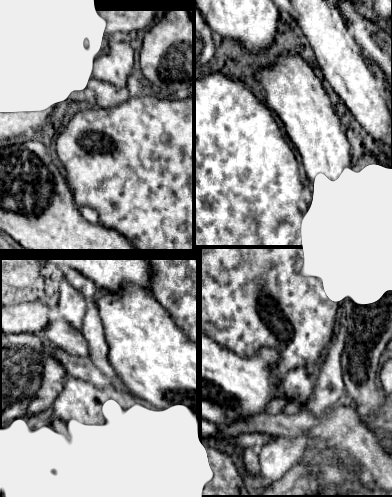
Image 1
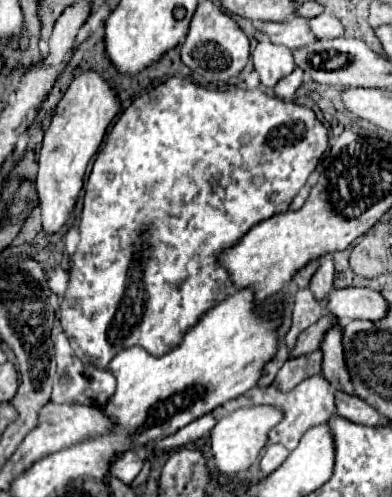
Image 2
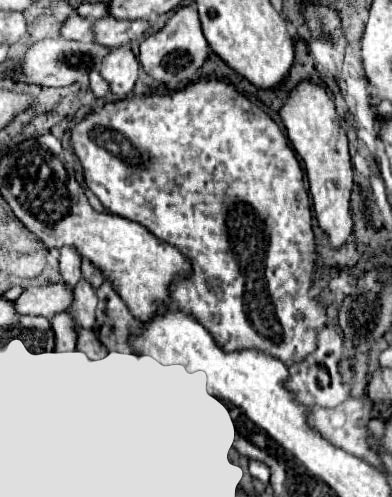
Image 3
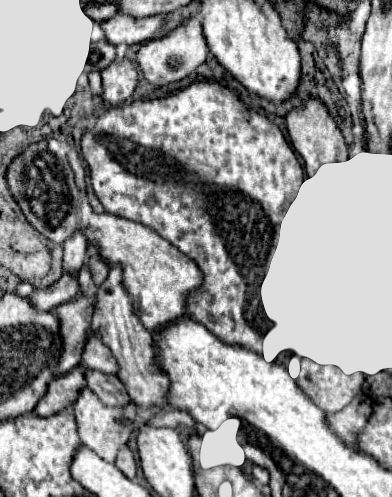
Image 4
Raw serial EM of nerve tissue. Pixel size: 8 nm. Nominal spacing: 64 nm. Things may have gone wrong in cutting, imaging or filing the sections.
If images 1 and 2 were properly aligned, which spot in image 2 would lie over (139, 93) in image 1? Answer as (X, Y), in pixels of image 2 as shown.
(247, 82)

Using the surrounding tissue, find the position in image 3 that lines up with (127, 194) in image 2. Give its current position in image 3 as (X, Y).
(264, 194)

